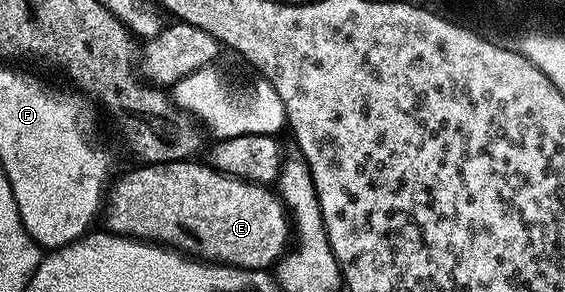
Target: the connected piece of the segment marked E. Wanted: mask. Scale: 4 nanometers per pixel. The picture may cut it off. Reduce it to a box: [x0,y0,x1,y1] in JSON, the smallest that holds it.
[103,162,291,272]

